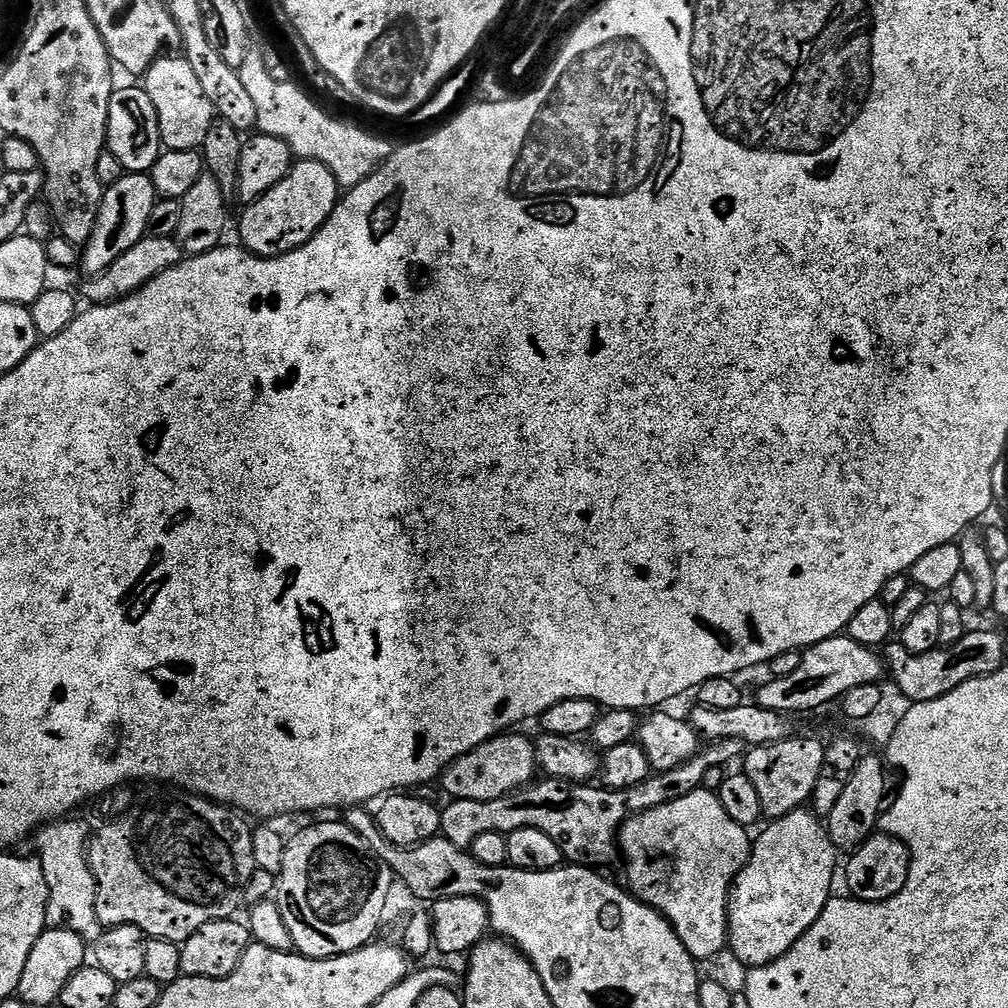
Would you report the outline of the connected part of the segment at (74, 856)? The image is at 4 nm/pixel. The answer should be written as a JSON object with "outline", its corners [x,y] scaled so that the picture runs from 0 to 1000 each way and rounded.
{"outline":[[[63,812],[51,819],[39,822],[40,845],[38,851],[42,855],[42,863],[48,880],[48,902],[46,911],[48,921],[64,921],[73,923],[85,935],[93,935],[104,923],[97,915],[97,899],[95,898],[95,872],[87,858],[87,834],[89,821],[83,813]]]}

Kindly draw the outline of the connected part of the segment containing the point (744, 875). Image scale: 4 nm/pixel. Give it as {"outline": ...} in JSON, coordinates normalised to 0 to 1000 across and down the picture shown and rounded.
{"outline":[[[801,801],[790,802],[774,813],[765,814],[761,819],[763,821],[751,833],[749,830],[742,847],[740,859],[731,867],[730,874],[726,876],[726,885],[722,888],[722,937],[724,938],[724,943],[738,957],[741,957],[743,961],[755,960],[757,956],[763,956],[772,950],[776,950],[776,946],[780,946],[780,942],[784,942],[784,938],[788,938],[788,935],[792,935],[792,931],[796,931],[796,927],[800,927],[800,923],[804,923],[804,919],[808,919],[808,915],[812,915],[815,903],[819,900],[821,894],[826,892],[825,872],[831,869],[831,861],[829,865],[829,848],[831,848],[831,842],[821,829],[818,814],[811,810],[809,806],[803,804]]]}

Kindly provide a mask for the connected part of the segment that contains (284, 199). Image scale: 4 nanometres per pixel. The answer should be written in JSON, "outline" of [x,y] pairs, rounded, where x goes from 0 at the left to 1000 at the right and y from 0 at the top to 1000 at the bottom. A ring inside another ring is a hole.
{"outline":[[[298,159],[291,162],[290,168],[286,170],[284,177],[280,177],[280,181],[276,181],[276,185],[272,185],[243,205],[246,207],[238,218],[237,241],[253,254],[279,254],[288,248],[299,246],[301,242],[308,240],[308,236],[312,236],[312,232],[315,232],[317,225],[325,219],[338,193],[337,183],[331,177],[331,173],[327,173],[327,169],[319,165],[319,161]]]}

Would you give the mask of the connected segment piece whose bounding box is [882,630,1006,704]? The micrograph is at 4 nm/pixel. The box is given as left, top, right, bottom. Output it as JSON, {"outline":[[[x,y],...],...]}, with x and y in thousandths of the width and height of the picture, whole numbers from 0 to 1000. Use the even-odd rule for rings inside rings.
{"outline":[[[957,626],[953,635],[923,645],[919,649],[905,651],[892,637],[885,637],[876,644],[879,656],[879,667],[889,678],[889,683],[905,698],[923,696],[927,692],[935,692],[935,688],[942,688],[954,677],[962,677],[971,671],[986,669],[997,662],[996,635],[988,627]]]}

